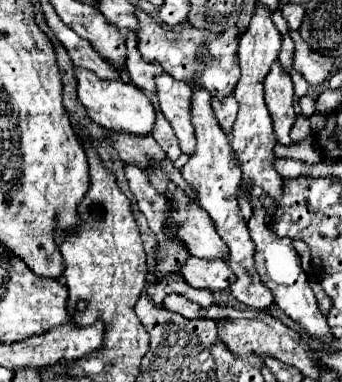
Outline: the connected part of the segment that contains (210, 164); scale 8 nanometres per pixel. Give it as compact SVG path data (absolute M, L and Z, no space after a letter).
M194 84L192 98L190 98L190 118L192 118L192 126L196 132L196 148L194 148L194 154L184 164L184 168L180 168L180 172L182 172L184 180L198 192L196 198L198 198L200 208L204 208L210 214L210 218L216 226L216 232L230 248L228 266L232 268L232 272L238 278L230 286L232 296L246 306L266 310L274 304L274 296L270 294L266 284L258 278L258 272L254 268L254 258L252 258L254 256L254 242L248 236L246 222L244 222L240 208L238 208L238 182L240 182L242 172L238 170L238 166L234 162L234 152L230 150L230 142L228 142L226 132L218 126L218 120L214 118L214 112L210 110L210 102L212 102L210 92L206 92L202 86Z

